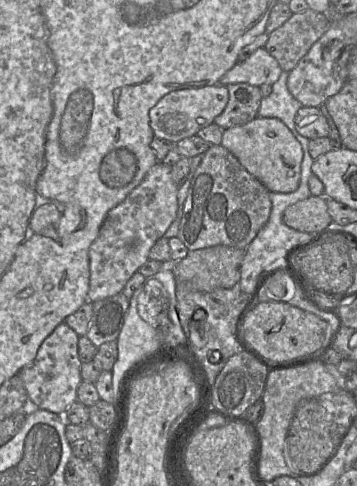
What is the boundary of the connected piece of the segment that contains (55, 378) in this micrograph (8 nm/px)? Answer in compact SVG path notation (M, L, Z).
M59 324L42 342L35 359L19 371L32 407L63 414L77 400L77 389L83 381L78 341L79 335L71 327Z

